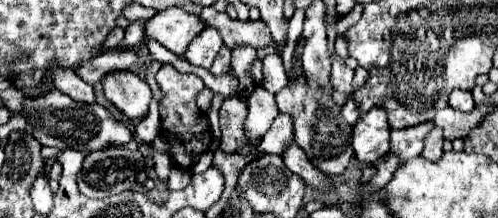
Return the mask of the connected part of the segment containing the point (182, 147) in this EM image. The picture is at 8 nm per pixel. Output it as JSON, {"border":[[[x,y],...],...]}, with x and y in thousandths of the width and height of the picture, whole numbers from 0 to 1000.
{"border":[[[329,294],[321,312],[321,330],[313,339],[313,367],[317,367],[317,394],[325,413],[321,615],[337,651],[337,706],[341,706],[345,743],[357,771],[378,780],[398,743],[402,706],[414,697],[426,661],[426,606],[422,606],[422,578],[418,578],[418,541],[394,486],[394,431],[410,404],[410,376],[390,339],[361,339],[341,294]]]}

